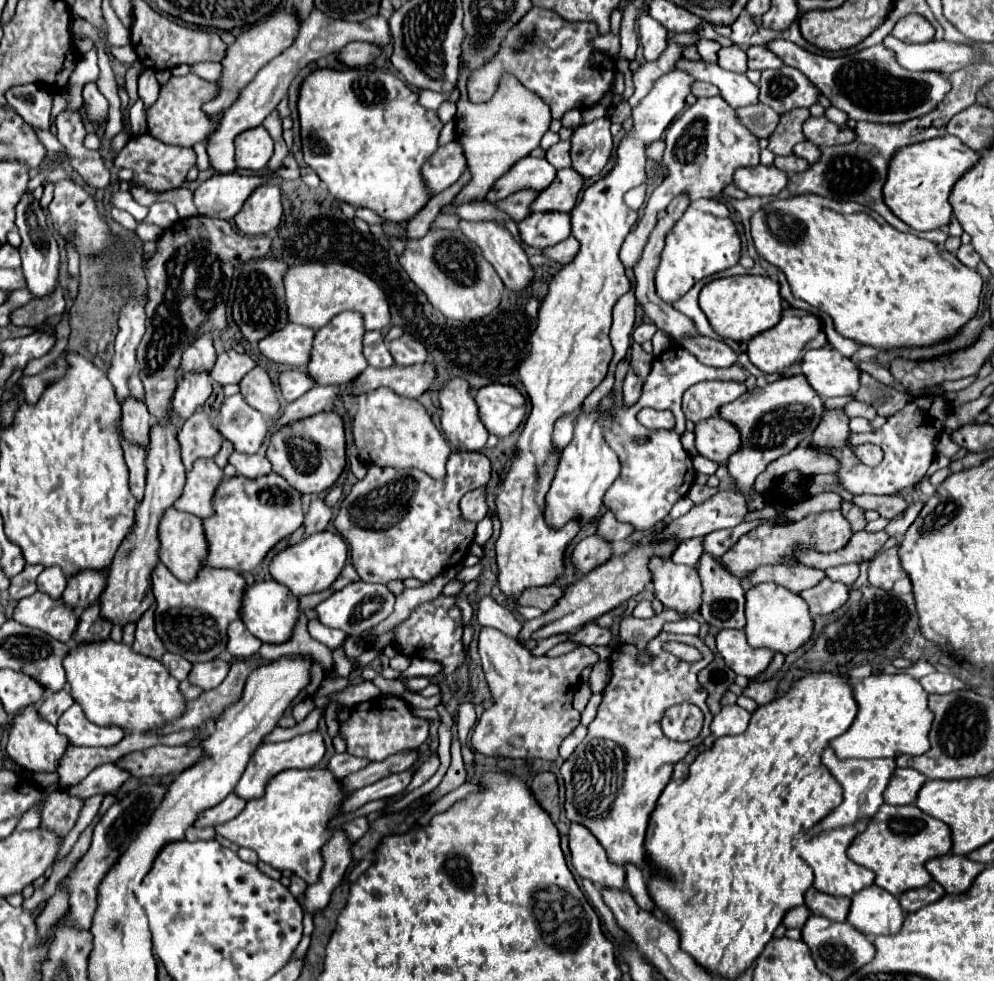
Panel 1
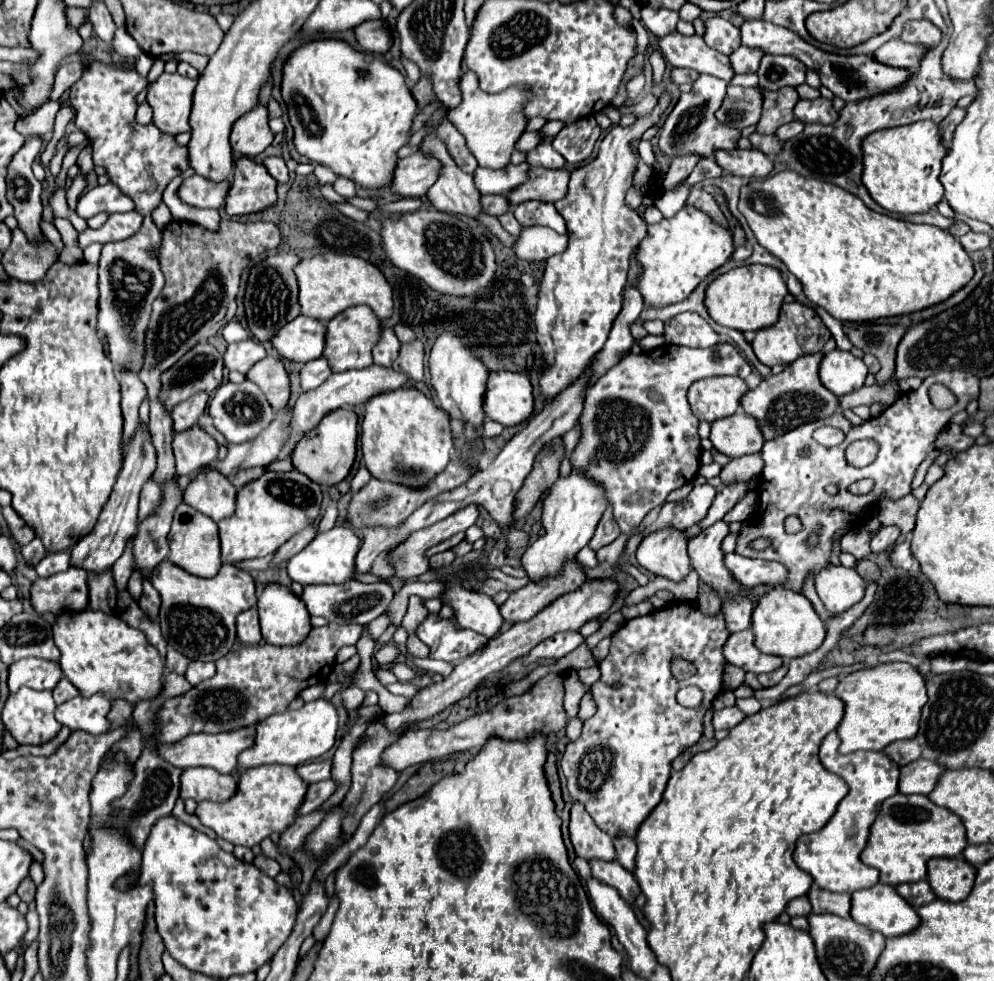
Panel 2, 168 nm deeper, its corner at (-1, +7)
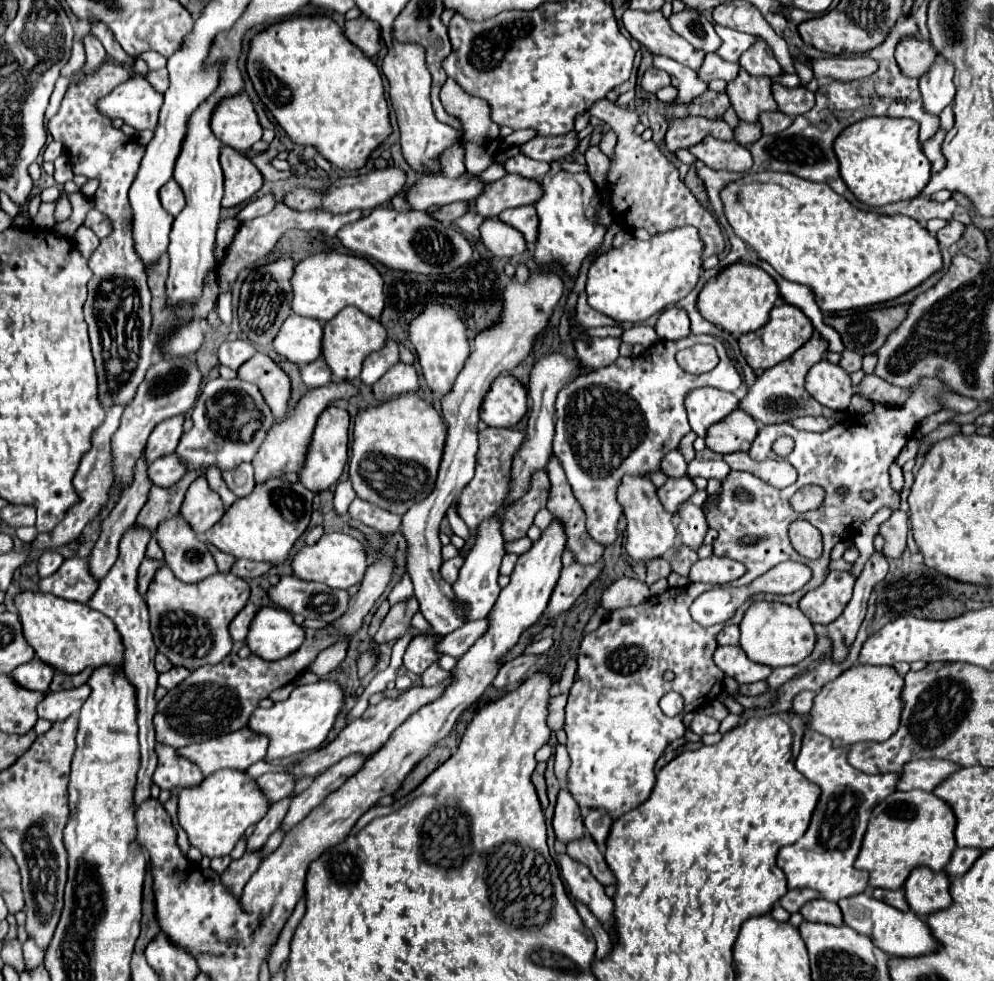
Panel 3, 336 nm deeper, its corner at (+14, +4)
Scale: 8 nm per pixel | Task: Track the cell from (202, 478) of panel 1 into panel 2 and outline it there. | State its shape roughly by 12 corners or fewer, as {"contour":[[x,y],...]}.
{"contour":[[206,468],[184,502],[214,522],[236,510],[236,488]]}

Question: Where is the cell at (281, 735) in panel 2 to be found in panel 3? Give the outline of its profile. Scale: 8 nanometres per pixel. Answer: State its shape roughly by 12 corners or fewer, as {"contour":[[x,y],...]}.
{"contour":[[335,681],[297,687],[249,729],[265,761],[317,749],[343,705]]}

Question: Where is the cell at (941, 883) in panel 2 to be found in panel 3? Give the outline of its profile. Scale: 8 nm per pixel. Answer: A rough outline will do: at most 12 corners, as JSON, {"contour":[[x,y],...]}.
{"contour":[[915,867],[905,881],[911,911],[925,917],[951,905],[945,871]]}

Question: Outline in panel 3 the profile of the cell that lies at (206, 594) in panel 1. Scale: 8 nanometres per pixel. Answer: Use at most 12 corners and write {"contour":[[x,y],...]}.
{"contour":[[159,567],[145,595],[157,651],[189,671],[233,647],[247,581],[181,583]]}

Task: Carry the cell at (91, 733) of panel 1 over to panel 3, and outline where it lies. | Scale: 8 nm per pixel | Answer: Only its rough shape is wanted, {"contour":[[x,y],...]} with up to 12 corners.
{"contour":[[89,687],[47,693],[37,715],[51,723],[77,713]]}

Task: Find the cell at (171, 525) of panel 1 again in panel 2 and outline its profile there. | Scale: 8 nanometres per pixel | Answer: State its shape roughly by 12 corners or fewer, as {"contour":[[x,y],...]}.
{"contour":[[178,504],[170,560],[212,578],[222,566],[218,526]]}

